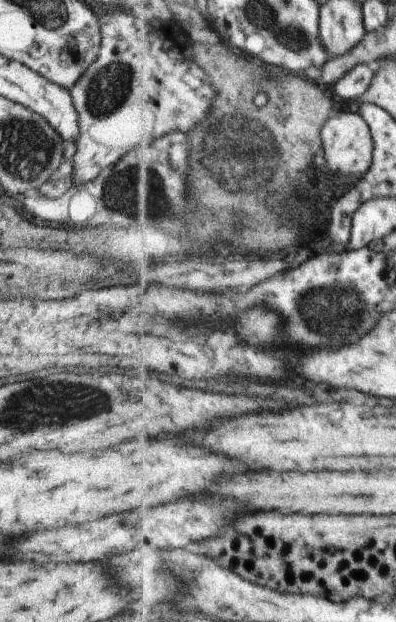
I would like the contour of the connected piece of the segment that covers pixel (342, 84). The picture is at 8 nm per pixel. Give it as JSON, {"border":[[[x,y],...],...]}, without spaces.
{"border":[[[358,65],[353,71],[337,82],[329,91],[338,100],[358,100],[370,88],[376,73],[375,66]]]}

